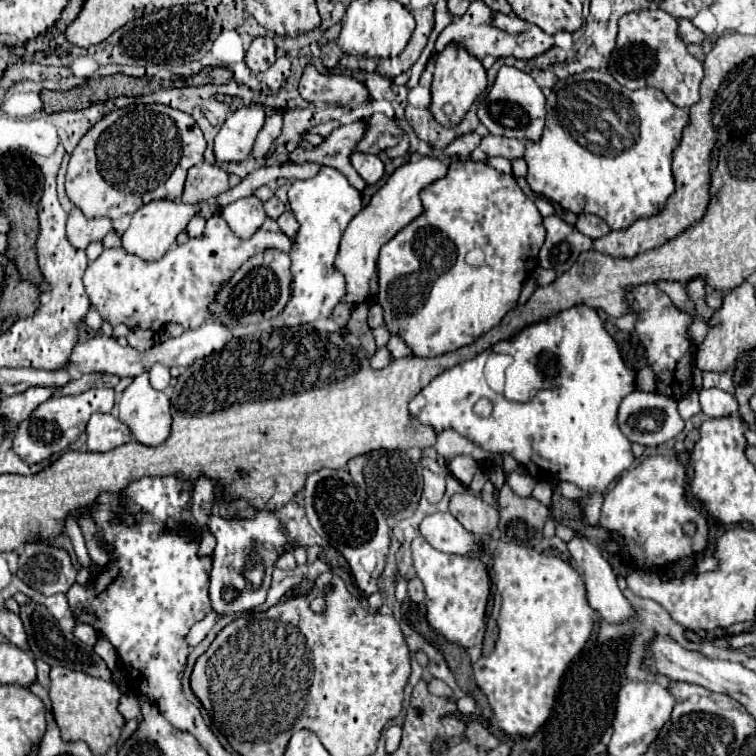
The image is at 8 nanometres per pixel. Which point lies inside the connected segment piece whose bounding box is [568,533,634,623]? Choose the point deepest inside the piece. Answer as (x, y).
(603, 593)

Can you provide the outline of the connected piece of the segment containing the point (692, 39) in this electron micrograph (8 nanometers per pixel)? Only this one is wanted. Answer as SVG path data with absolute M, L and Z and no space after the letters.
M688 19L678 21L678 35L684 43L702 43L704 41L704 33L700 29L696 29Z

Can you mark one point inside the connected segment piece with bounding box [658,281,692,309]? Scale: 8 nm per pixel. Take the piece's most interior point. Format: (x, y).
(677, 293)

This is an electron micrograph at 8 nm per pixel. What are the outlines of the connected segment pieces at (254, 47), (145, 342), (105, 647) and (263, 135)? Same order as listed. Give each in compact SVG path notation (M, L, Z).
M270 35L256 37L246 53L246 65L252 71L266 71L276 61L276 43Z
M132 329L127 335L127 341L131 347L143 351L159 343L159 333L150 330Z
M98 639L98 643L94 645L94 653L106 663L106 667L108 667L110 671L116 671L116 663L118 663L118 659L116 659L116 649L108 643L108 639Z
M274 111L274 113L266 119L262 131L258 133L258 139L256 139L256 145L254 145L252 157L258 157L258 159L260 159L260 157L264 157L264 155L270 151L272 141L280 135L282 119L284 119L284 113L282 113L282 111Z

